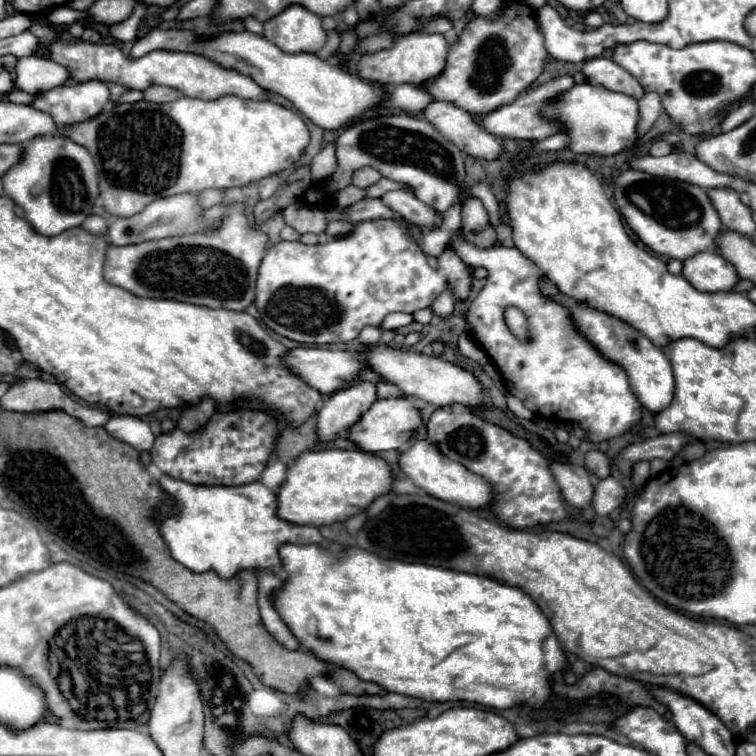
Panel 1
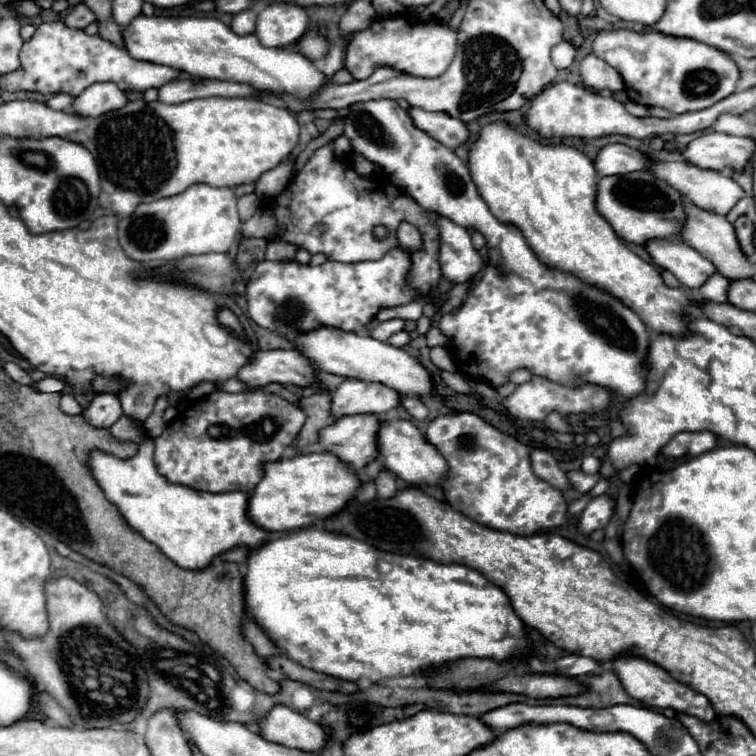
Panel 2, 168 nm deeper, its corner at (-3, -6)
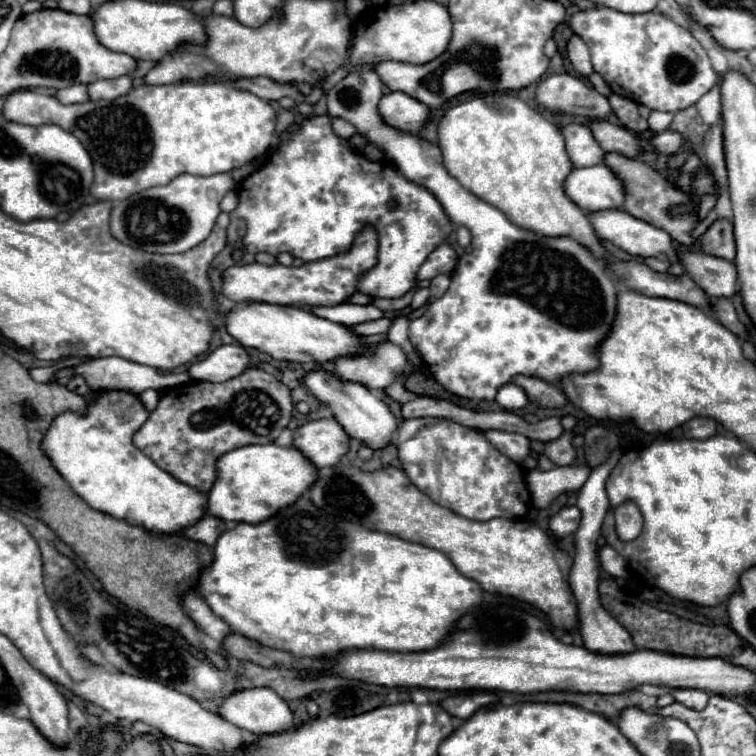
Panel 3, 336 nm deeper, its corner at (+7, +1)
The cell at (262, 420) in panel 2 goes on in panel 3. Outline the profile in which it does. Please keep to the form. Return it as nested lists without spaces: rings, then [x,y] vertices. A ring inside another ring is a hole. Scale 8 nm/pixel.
[[[251,366],[229,382],[189,382],[165,390],[157,408],[135,432],[133,444],[161,470],[205,494],[215,482],[215,460],[221,454],[249,444],[273,442],[287,428],[291,414],[291,390],[275,376]]]

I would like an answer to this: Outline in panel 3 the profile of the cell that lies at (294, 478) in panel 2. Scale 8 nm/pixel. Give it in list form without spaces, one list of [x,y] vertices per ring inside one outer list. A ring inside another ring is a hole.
[[[253,444],[243,446],[237,450],[231,450],[229,454],[223,454],[217,458],[217,478],[213,488],[207,492],[207,514],[217,516],[221,520],[233,520],[233,522],[249,522],[257,524],[265,518],[273,516],[283,506],[293,504],[311,484],[315,482],[315,466],[295,448],[281,448],[277,444]]]

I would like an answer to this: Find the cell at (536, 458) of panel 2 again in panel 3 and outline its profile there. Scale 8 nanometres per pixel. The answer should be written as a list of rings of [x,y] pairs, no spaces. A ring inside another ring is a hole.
[[[477,430],[485,440],[489,440],[501,454],[509,456],[513,462],[521,462],[525,456],[529,456],[529,438],[515,432],[503,432],[503,430]]]

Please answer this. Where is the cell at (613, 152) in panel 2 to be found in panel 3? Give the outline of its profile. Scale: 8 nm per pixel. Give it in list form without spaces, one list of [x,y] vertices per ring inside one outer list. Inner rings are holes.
[[[567,124],[561,128],[565,138],[565,150],[573,166],[595,166],[603,162],[605,150],[597,144],[591,130],[583,124]]]

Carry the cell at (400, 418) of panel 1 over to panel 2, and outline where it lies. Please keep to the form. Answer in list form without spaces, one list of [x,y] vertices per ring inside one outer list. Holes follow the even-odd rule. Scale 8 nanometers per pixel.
[[[373,413],[341,417],[321,431],[319,443],[345,461],[349,469],[359,471],[379,457],[379,445],[375,445],[379,425],[383,425],[383,419]]]

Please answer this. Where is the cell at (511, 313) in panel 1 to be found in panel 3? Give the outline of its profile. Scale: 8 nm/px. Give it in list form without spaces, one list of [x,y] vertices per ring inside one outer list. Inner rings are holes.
[[[355,70],[355,72],[349,72],[343,80],[339,80],[329,92],[327,92],[327,108],[329,108],[329,116],[339,116],[347,122],[351,122],[355,128],[357,128],[357,134],[363,134],[367,136],[369,142],[377,144],[383,148],[383,152],[391,158],[391,162],[395,164],[395,168],[411,182],[415,184],[421,184],[425,186],[429,192],[435,194],[435,198],[441,202],[441,206],[445,208],[445,214],[449,216],[449,220],[453,224],[461,224],[461,226],[467,226],[471,230],[471,236],[473,236],[473,242],[471,242],[471,252],[463,254],[459,260],[457,260],[457,266],[451,274],[451,284],[447,288],[447,292],[439,298],[439,300],[433,300],[427,308],[427,312],[415,320],[411,320],[411,326],[409,326],[409,340],[411,344],[415,346],[415,350],[419,352],[419,358],[423,360],[423,364],[429,368],[429,372],[433,374],[433,378],[449,392],[457,394],[457,396],[463,396],[463,398],[469,398],[469,400],[495,400],[495,394],[501,386],[509,384],[517,374],[525,374],[525,376],[535,376],[535,378],[541,378],[545,382],[553,382],[557,384],[561,376],[565,374],[571,374],[571,372],[591,372],[599,366],[599,358],[597,358],[597,348],[599,348],[599,342],[609,334],[611,330],[611,324],[613,324],[613,318],[615,318],[615,300],[617,300],[617,284],[605,274],[601,262],[589,252],[589,248],[585,248],[583,244],[575,242],[573,238],[569,236],[557,236],[557,238],[547,238],[547,236],[541,236],[541,234],[535,234],[531,230],[525,230],[525,228],[519,228],[515,226],[501,210],[497,210],[495,206],[479,200],[475,194],[467,192],[453,176],[447,174],[447,170],[443,168],[443,158],[441,158],[441,150],[435,146],[435,144],[429,144],[427,140],[423,138],[415,138],[411,134],[403,134],[391,126],[387,126],[379,112],[377,112],[377,102],[383,94],[383,82],[381,78],[377,76],[375,70]]]

